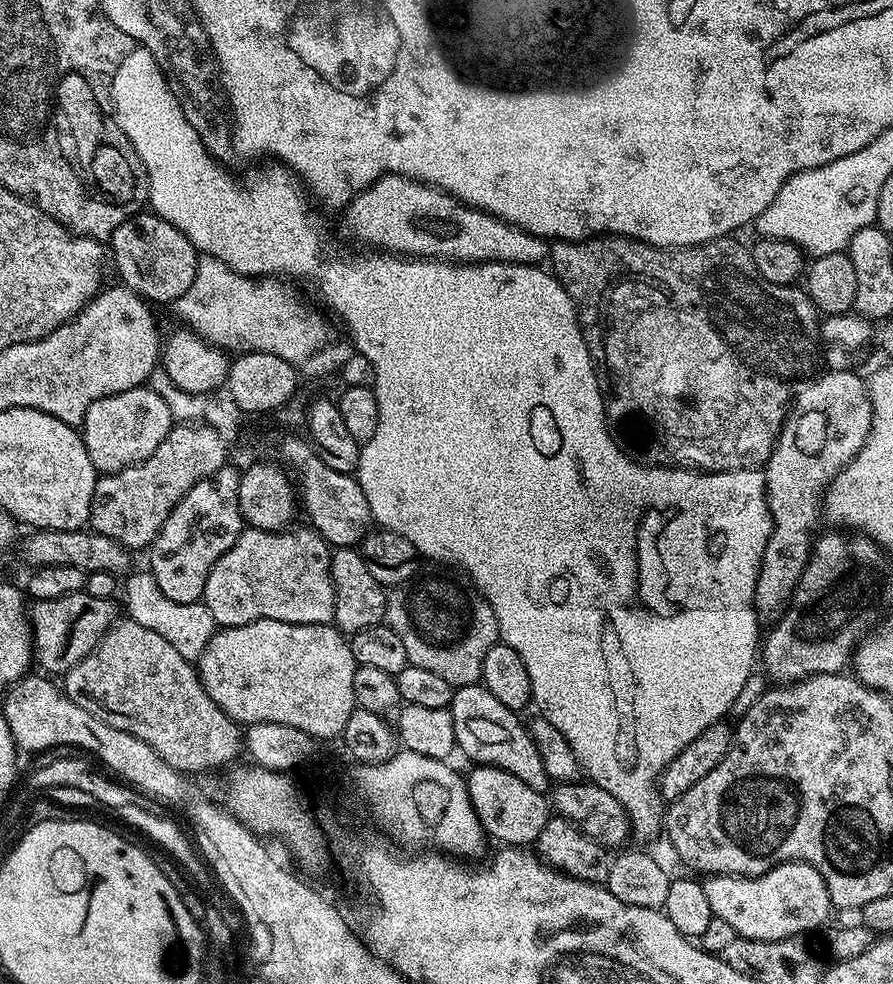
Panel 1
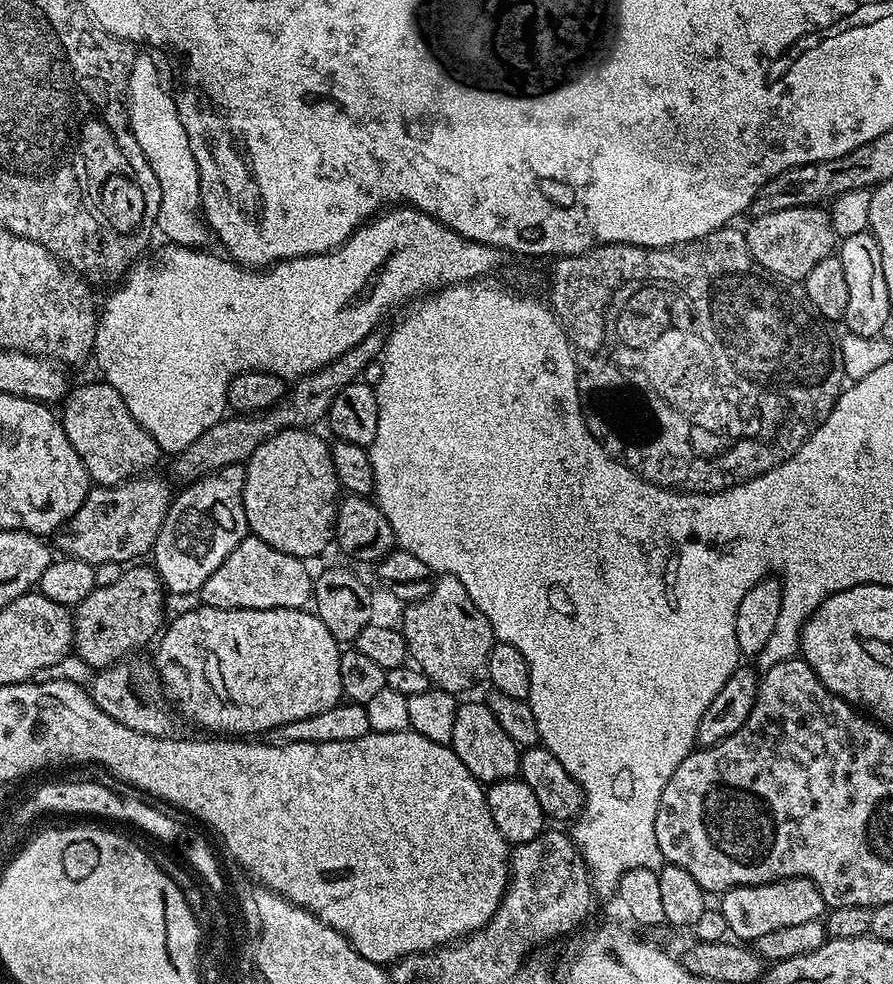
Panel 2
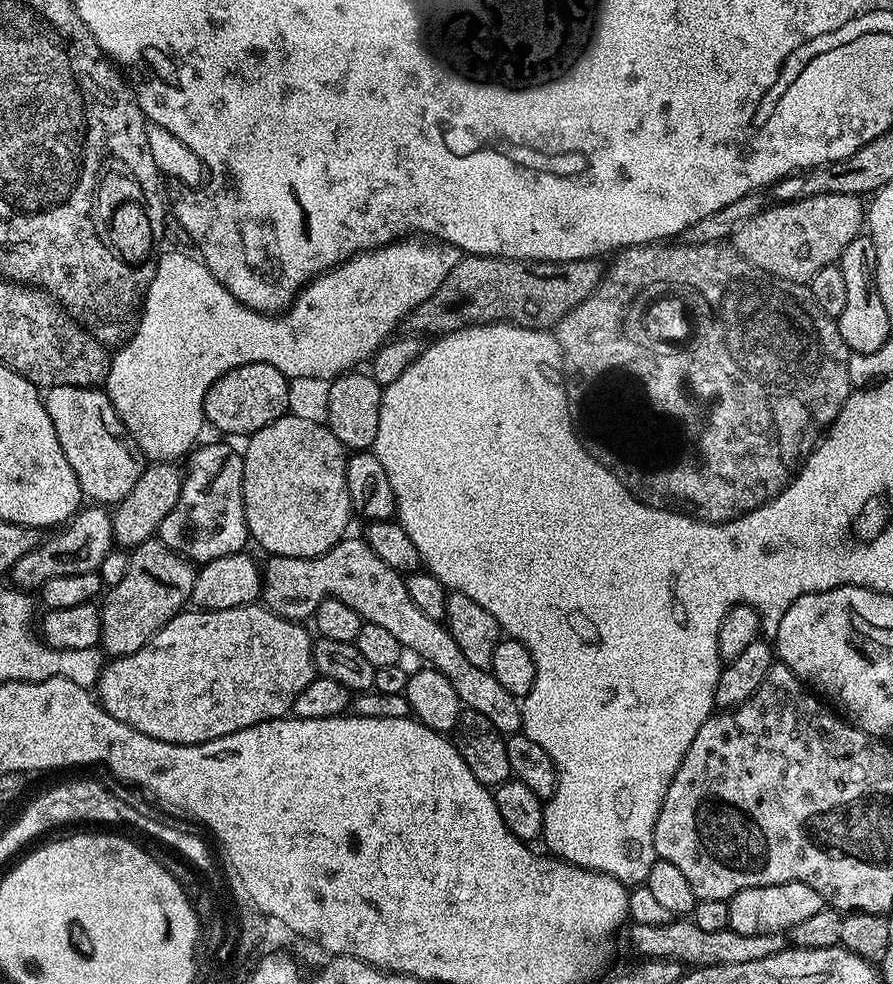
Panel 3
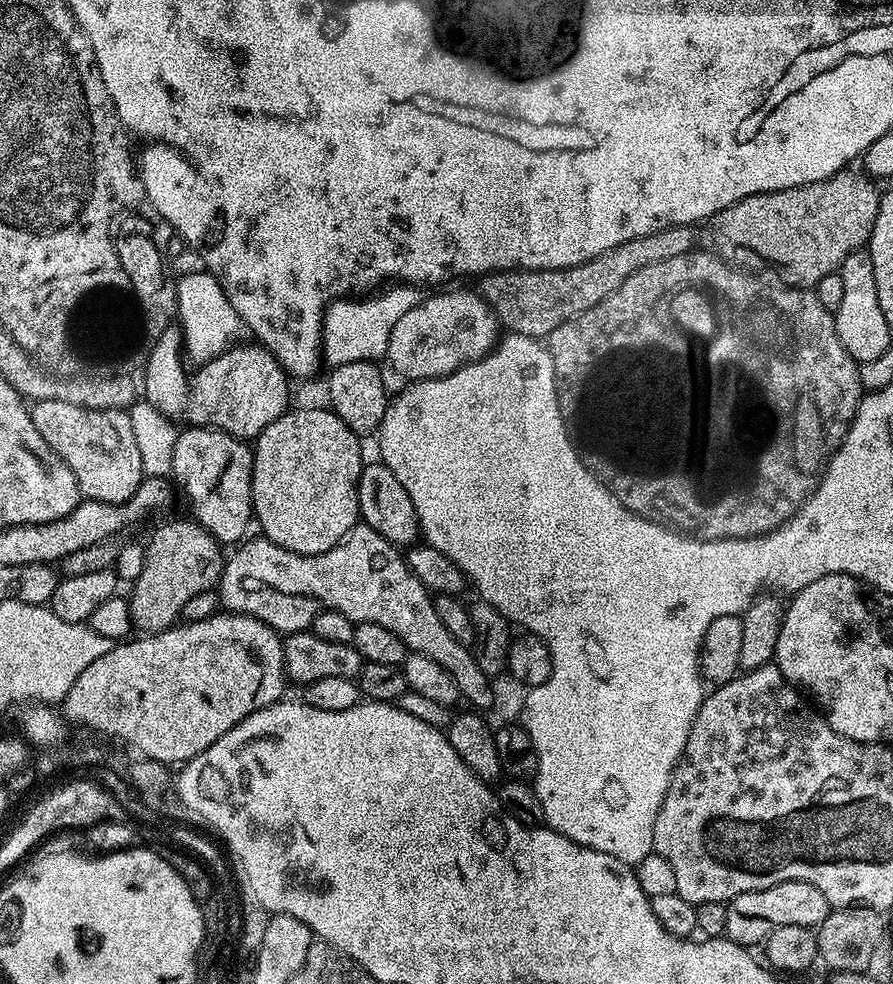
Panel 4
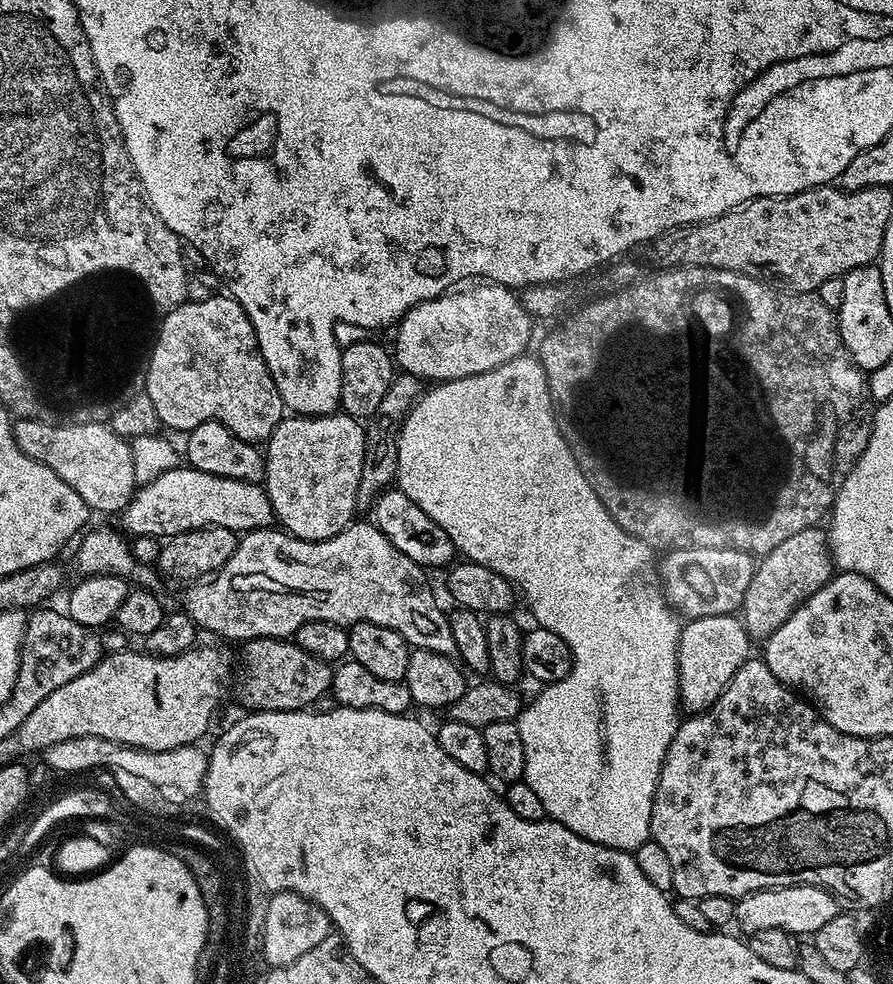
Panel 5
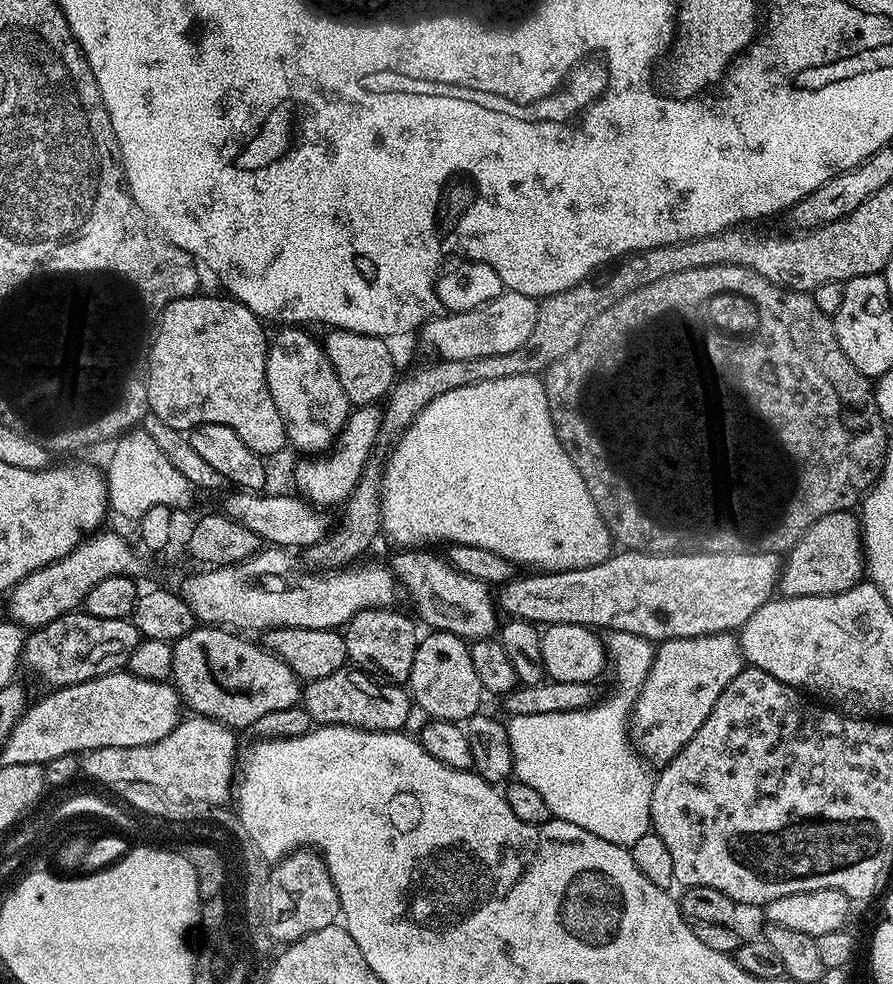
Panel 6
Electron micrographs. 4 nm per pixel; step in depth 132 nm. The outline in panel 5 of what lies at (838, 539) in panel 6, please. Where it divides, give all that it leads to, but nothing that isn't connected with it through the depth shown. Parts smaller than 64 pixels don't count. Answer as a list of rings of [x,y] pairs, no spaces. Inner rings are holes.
[[[816,526],[798,530],[798,534],[786,538],[786,542],[759,557],[750,586],[746,588],[744,605],[739,611],[749,637],[757,642],[767,640],[774,630],[778,630],[778,626],[782,626],[782,622],[786,622],[786,618],[790,618],[790,614],[794,614],[799,604],[805,604],[815,592],[822,590],[833,575],[834,565],[827,535]]]

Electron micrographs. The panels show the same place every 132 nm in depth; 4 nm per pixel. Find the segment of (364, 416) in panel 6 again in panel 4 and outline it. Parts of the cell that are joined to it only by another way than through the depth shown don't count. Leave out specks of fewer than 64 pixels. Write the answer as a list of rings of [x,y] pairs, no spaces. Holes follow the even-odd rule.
[[[331,407],[324,408],[296,408],[284,412],[274,422],[270,422],[270,426],[266,426],[266,430],[262,430],[262,434],[257,436],[254,441],[254,451],[252,454],[252,510],[254,513],[255,523],[260,523],[263,539],[274,542],[278,546],[282,546],[286,550],[296,552],[300,556],[317,556],[326,550],[330,550],[334,545],[341,543],[351,532],[352,527],[360,520],[360,507],[358,506],[358,478],[360,471],[364,469],[365,457],[360,457],[361,437],[356,435],[354,430],[350,430],[350,426],[346,426],[346,422],[342,422],[342,418],[338,418],[338,414],[333,412]]]

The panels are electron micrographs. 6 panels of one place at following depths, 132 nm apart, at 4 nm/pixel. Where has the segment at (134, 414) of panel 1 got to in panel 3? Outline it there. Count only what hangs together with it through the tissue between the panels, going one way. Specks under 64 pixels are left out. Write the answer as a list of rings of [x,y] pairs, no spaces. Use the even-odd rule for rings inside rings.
[[[54,386],[43,393],[42,399],[46,406],[46,414],[50,414],[50,422],[54,422],[54,434],[58,434],[58,442],[62,446],[62,454],[66,454],[66,462],[70,462],[70,470],[78,478],[78,486],[85,497],[88,496],[93,505],[115,506],[119,504],[134,482],[144,473],[146,458],[140,452],[138,442],[130,438],[122,418],[114,410],[107,391],[99,387],[79,388],[78,386]]]

